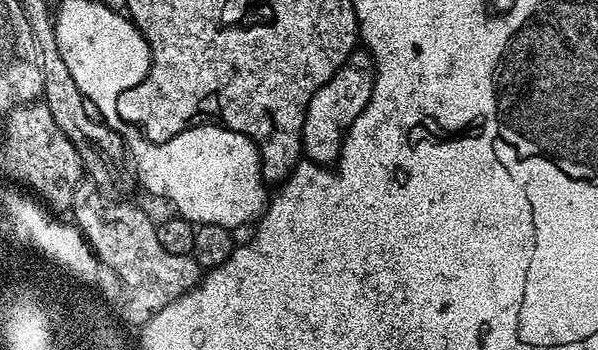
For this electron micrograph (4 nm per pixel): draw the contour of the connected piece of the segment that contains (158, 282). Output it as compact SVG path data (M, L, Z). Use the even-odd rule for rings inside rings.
M79 185L72 203L73 221L89 243L98 259L116 278L114 310L119 321L126 325L146 325L156 312L162 311L169 302L189 293L202 278L202 269L196 260L186 254L164 251L158 238L154 220L138 206L116 200L97 185Z

